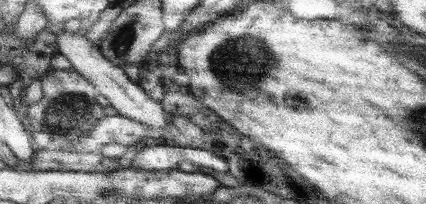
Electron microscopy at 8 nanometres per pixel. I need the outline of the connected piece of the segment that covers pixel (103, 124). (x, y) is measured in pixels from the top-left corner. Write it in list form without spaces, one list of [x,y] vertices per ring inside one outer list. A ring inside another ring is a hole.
[[[120,115],[102,116],[84,137],[75,139],[73,149],[79,152],[96,152],[110,143],[131,147],[140,143],[140,139],[146,135],[149,135],[147,128],[139,121]]]

